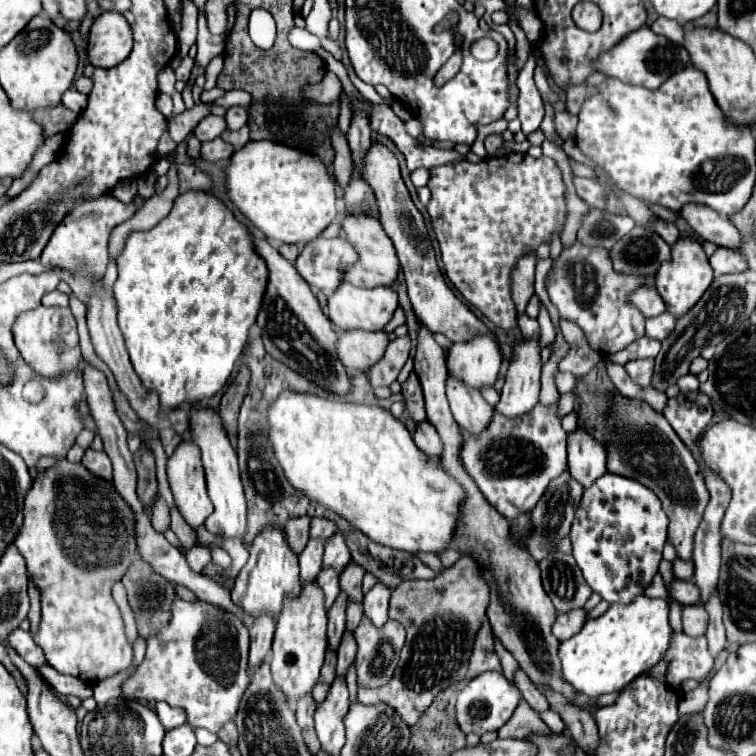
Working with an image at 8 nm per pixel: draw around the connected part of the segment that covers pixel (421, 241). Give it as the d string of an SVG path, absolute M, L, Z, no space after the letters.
M378 142L370 144L370 148L366 150L366 154L362 158L362 176L366 178L366 182L372 186L374 194L376 194L378 208L380 208L378 220L396 248L398 260L402 264L402 272L406 276L408 296L410 296L410 302L412 302L414 312L420 318L420 322L428 330L444 334L450 342L464 342L480 332L490 334L490 330L484 326L484 322L478 320L474 316L474 312L446 284L444 274L440 272L438 262L436 262L436 252L434 252L432 240L428 236L424 216L414 206L414 202L406 190L406 184L400 176L400 166L398 166L396 154L390 148L386 148L384 144L378 144Z

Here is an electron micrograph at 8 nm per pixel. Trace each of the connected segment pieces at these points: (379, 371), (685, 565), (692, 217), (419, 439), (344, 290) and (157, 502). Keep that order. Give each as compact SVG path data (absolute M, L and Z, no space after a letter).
M408 336L392 340L388 344L386 354L382 356L382 360L376 362L374 368L370 368L366 372L368 378L370 378L370 384L374 388L378 388L378 386L390 386L398 378L402 366L406 364L406 360L410 356L410 350L412 350L412 340Z
M676 558L674 560L674 576L680 578L680 580L692 580L692 576L694 576L694 564L692 564L692 560Z
M686 204L680 210L680 216L692 226L692 230L702 240L712 240L718 246L726 248L740 248L740 234L734 228L734 224L726 218L714 212L710 206L704 204Z
M428 420L416 424L414 442L426 454L442 454L442 440L440 440L436 428Z
M342 282L340 288L328 298L328 318L340 330L384 330L394 310L398 308L398 296L392 288L358 288L350 282Z
M160 494L154 498L154 504L152 504L152 526L158 532L164 532L170 526L170 510Z

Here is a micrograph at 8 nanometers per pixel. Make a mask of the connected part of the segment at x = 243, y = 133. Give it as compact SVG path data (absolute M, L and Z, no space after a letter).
M246 124L246 126L242 126L242 128L236 130L236 132L232 132L232 130L224 130L224 132L222 132L222 140L230 142L230 144L236 146L236 148L242 148L242 146L250 140L250 126Z

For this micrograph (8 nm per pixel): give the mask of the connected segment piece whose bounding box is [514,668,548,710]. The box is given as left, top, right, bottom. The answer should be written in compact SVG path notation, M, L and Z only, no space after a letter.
M520 668L514 672L514 684L520 688L524 700L526 700L534 710L548 710L548 702L546 702L544 694L538 692L536 684L534 684L526 674L522 674Z

